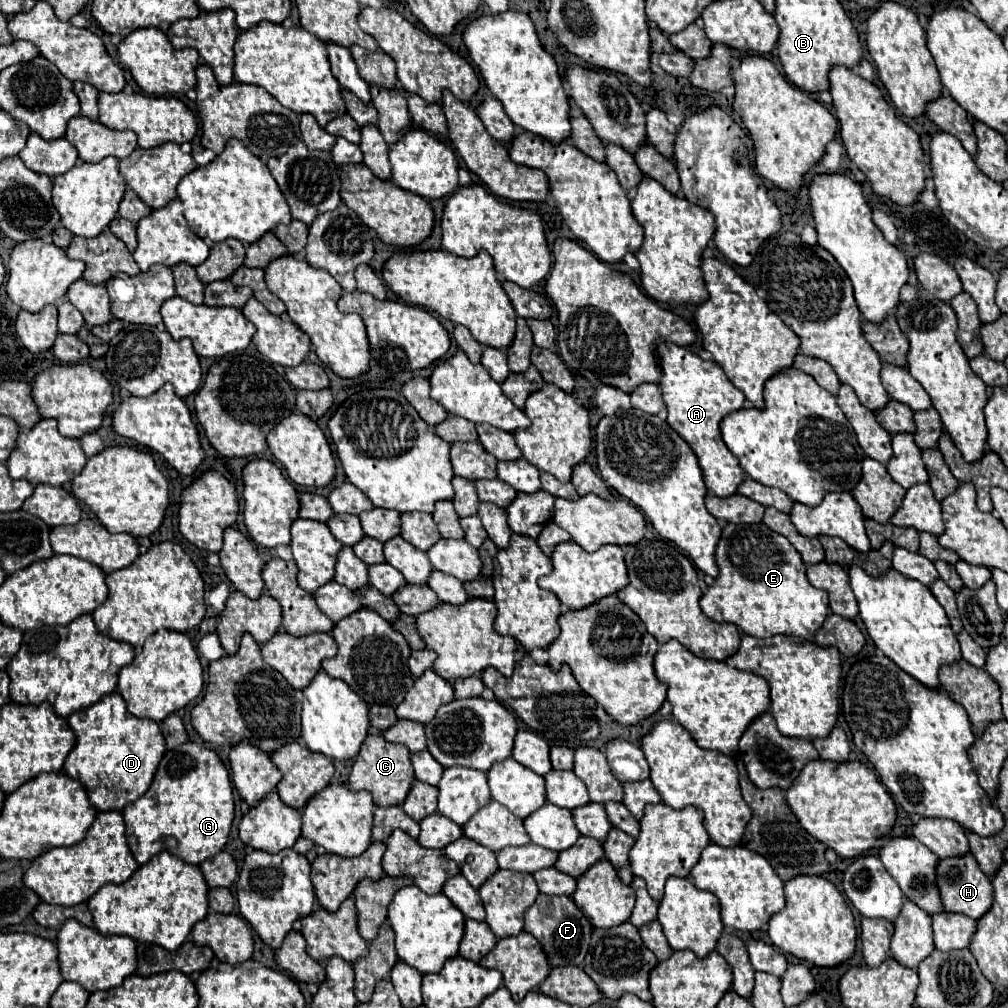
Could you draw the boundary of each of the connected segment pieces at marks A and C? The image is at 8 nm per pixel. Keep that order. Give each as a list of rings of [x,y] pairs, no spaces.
[[[661,344],[657,348],[657,354],[659,354],[661,368],[663,368],[659,388],[667,404],[669,426],[677,434],[681,434],[683,440],[697,454],[707,488],[715,496],[721,496],[721,498],[737,494],[741,480],[745,480],[745,472],[739,466],[739,460],[725,446],[719,424],[727,414],[745,408],[743,392],[731,384],[731,380],[725,376],[721,366],[717,366],[715,362],[701,360],[698,355],[693,354],[687,348],[673,346],[673,344]]]
[[[369,734],[361,746],[359,756],[355,758],[355,764],[349,776],[349,788],[371,792],[377,806],[399,806],[407,798],[413,786],[413,780],[415,780],[415,774],[411,766],[411,752],[405,746],[387,742],[383,736]]]

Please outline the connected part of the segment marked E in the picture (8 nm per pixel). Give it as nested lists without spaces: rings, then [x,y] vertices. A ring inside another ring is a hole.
[[[727,524],[717,544],[717,564],[719,564],[719,576],[701,598],[701,610],[705,612],[705,616],[709,616],[713,622],[735,624],[743,634],[755,638],[789,634],[801,640],[815,642],[813,636],[817,634],[817,628],[821,628],[821,624],[829,614],[829,594],[809,584],[805,564],[799,552],[791,546],[791,542],[785,536],[769,530],[765,524],[757,524],[757,526]]]

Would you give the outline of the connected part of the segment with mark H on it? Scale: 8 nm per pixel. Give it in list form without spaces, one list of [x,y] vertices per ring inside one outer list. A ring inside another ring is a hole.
[[[967,854],[961,858],[945,858],[937,866],[937,886],[941,890],[941,900],[949,912],[965,914],[969,918],[979,920],[993,902],[993,886],[991,880],[981,872],[977,860]]]

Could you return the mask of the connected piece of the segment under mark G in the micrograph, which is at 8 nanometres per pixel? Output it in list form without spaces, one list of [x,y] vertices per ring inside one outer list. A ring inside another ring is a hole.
[[[187,742],[183,746],[167,750],[157,768],[153,784],[139,800],[135,800],[127,808],[123,808],[123,816],[125,816],[125,824],[127,824],[127,830],[125,830],[127,842],[139,864],[145,864],[149,858],[153,858],[155,854],[165,852],[165,850],[169,854],[185,860],[187,864],[201,864],[209,856],[215,856],[217,852],[223,850],[223,846],[227,844],[229,832],[231,832],[231,824],[235,818],[235,806],[233,806],[233,788],[231,788],[229,772],[225,768],[223,760],[217,756],[217,752],[209,750],[203,744]],[[167,838],[175,838],[177,846],[169,848],[165,844]]]

